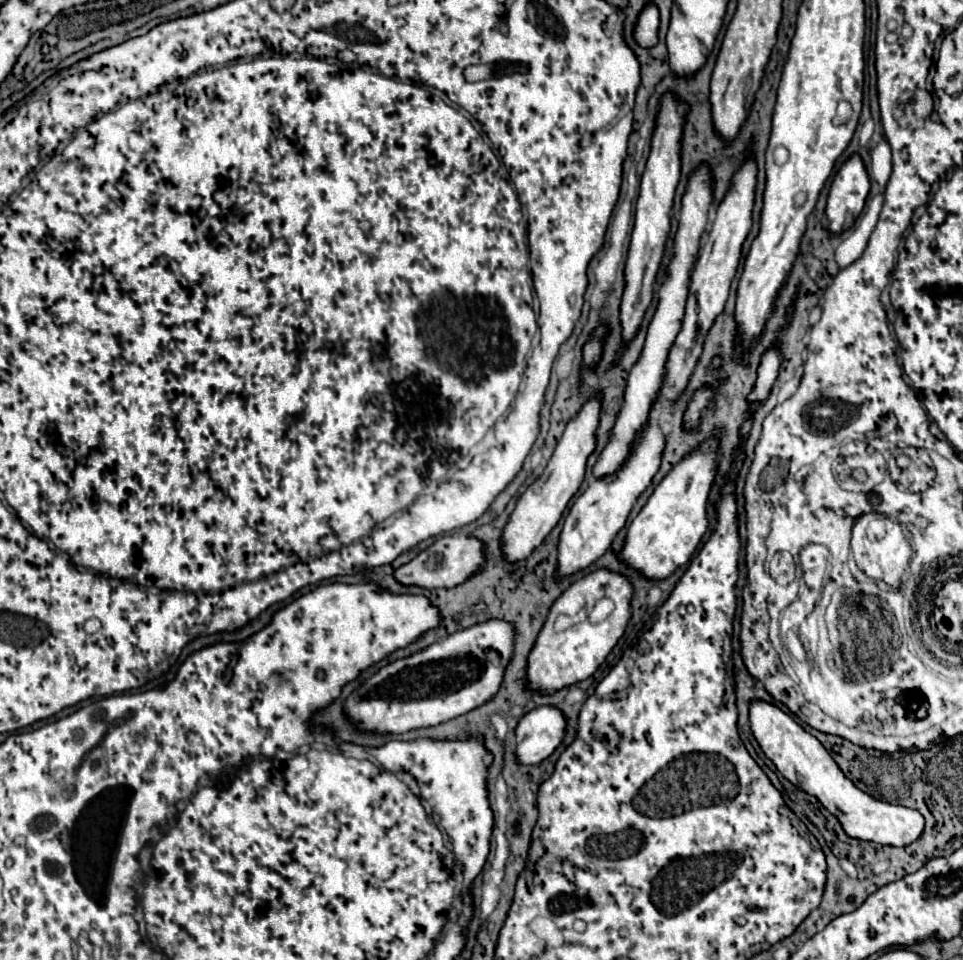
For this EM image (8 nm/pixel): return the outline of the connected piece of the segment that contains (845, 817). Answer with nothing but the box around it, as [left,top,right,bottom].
[749,699,925,847]

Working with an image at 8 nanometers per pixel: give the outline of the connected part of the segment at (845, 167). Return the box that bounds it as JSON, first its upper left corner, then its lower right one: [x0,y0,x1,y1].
[825,153,869,233]

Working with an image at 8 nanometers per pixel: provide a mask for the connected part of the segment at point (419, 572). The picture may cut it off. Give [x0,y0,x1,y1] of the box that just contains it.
[393,533,483,589]

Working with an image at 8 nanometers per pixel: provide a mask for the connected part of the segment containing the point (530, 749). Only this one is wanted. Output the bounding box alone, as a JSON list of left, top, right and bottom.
[515,707,565,765]

